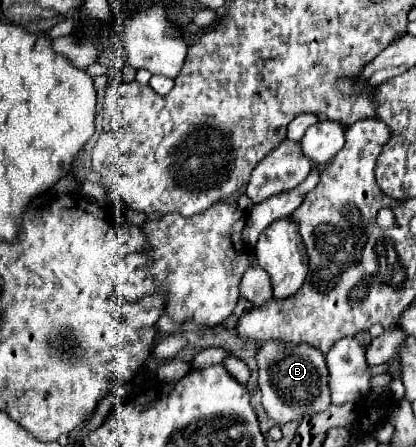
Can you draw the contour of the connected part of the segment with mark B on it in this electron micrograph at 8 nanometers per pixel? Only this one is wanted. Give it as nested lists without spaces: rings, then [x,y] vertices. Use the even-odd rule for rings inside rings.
[[[265,342],[257,350],[257,364],[263,408],[277,424],[285,424],[289,422],[289,418],[301,420],[305,414],[323,412],[331,406],[325,356],[317,348],[307,344],[291,346],[283,342]]]

